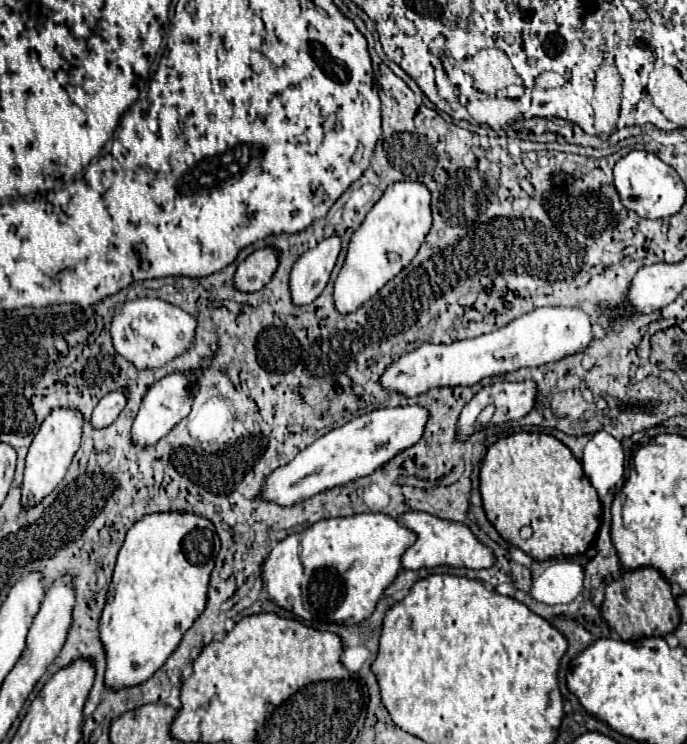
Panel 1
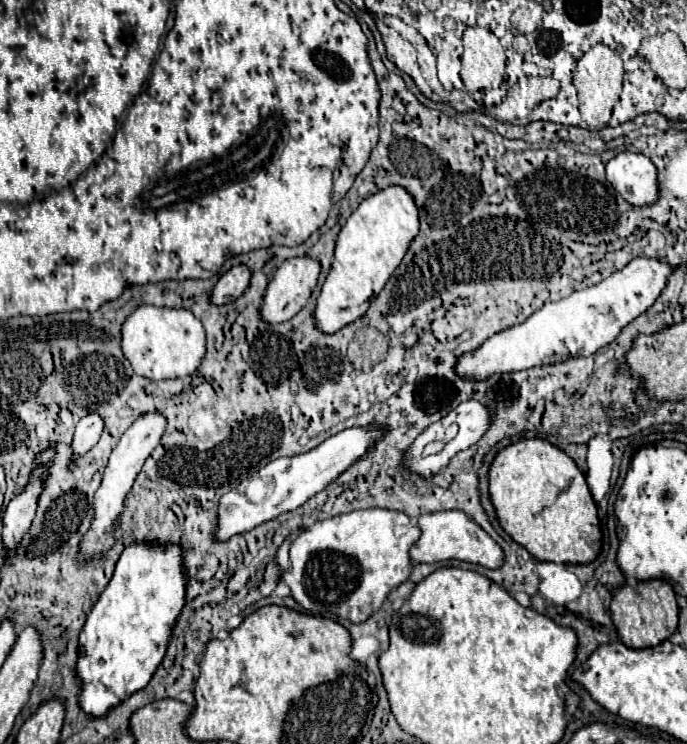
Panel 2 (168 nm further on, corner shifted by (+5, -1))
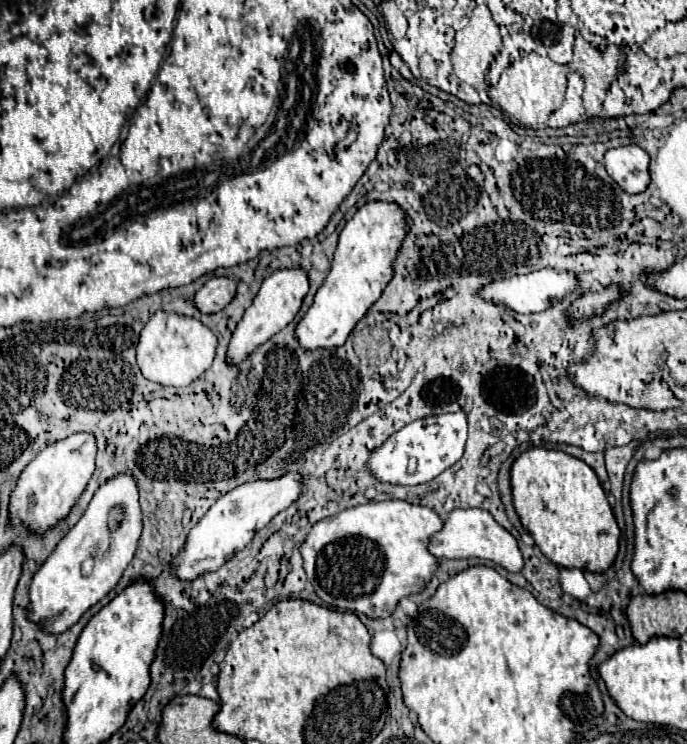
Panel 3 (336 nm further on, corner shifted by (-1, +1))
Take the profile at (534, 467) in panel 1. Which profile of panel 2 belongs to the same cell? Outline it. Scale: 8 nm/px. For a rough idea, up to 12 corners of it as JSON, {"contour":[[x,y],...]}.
{"contour":[[549,441],[499,451],[489,493],[533,559],[603,547],[585,475]]}

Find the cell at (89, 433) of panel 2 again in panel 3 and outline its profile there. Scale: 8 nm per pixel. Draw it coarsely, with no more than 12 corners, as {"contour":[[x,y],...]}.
{"contour":[[93,433],[49,445],[11,495],[11,523],[45,533],[95,469]]}

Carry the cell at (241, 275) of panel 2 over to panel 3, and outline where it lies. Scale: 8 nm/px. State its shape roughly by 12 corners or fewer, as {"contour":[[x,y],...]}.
{"contour":[[213,277],[197,291],[201,313],[217,313],[233,301],[239,281]]}

